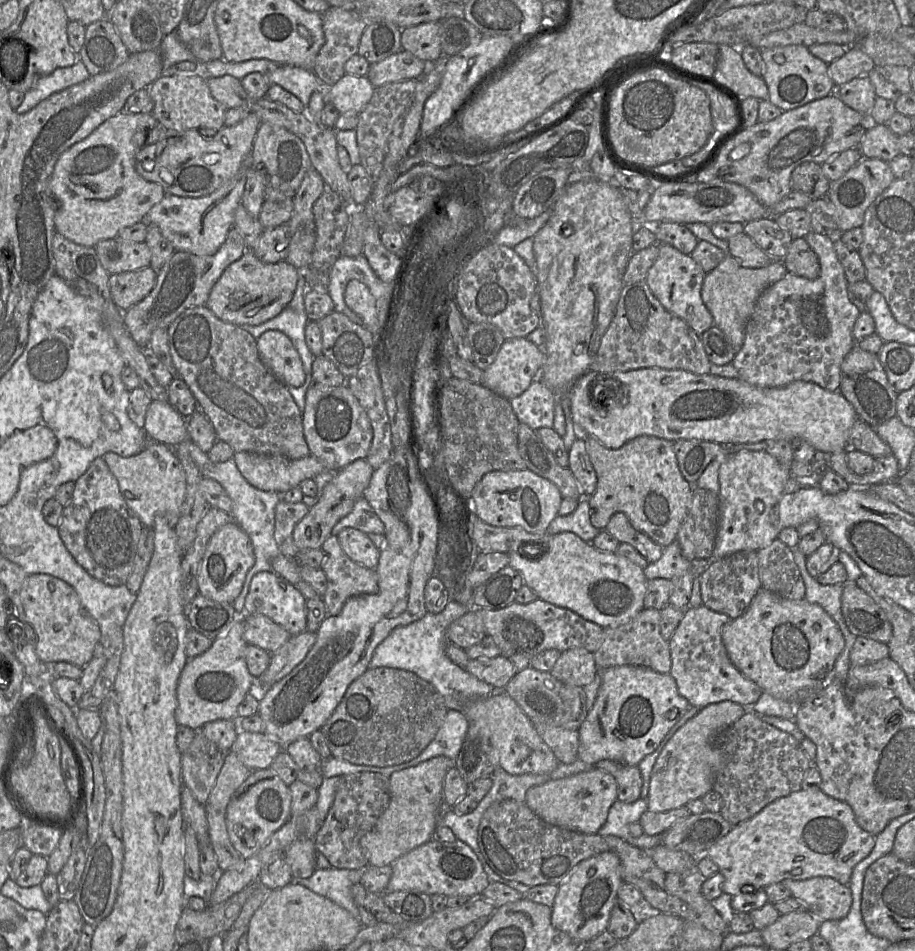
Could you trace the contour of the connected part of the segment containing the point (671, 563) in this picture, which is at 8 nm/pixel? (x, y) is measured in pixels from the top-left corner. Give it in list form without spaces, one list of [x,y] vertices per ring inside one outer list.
[[[675,539],[664,547],[663,554],[659,560],[648,563],[644,569],[647,580],[656,578],[672,579],[690,571],[693,560],[688,560],[681,554],[678,541]]]

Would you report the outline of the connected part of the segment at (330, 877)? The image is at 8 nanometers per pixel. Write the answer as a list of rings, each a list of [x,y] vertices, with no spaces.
[[[330,866],[326,869],[316,869],[309,878],[294,880],[313,892],[331,900],[359,920],[359,910],[353,901],[351,888],[353,885],[360,883],[366,870],[367,867],[350,870]]]

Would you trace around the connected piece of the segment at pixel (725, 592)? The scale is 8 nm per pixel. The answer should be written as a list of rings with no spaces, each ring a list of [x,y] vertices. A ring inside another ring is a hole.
[[[741,551],[721,559],[712,559],[699,580],[704,606],[724,613],[730,619],[738,618],[748,609],[757,591],[761,588],[757,551]]]

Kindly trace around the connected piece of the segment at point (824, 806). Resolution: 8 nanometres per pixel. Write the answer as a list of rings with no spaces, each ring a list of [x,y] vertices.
[[[801,789],[797,792],[793,792],[787,796],[774,800],[751,818],[733,826],[724,837],[719,839],[713,846],[710,847],[706,853],[706,856],[713,860],[713,862],[718,866],[719,873],[721,873],[724,877],[721,884],[722,892],[733,896],[741,893],[744,885],[752,885],[756,888],[764,889],[770,884],[778,883],[786,879],[805,880],[813,877],[825,876],[834,878],[843,885],[849,885],[853,868],[862,859],[870,854],[875,842],[876,835],[862,829],[857,824],[854,811],[846,802],[837,800],[825,794],[820,789]]]

